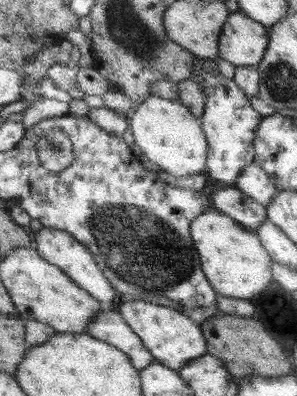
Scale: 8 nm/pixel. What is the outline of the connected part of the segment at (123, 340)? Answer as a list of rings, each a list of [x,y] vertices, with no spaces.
[[[110,308],[99,311],[87,327],[87,333],[124,351],[139,370],[157,361],[139,335],[131,329],[121,311],[117,313]]]

